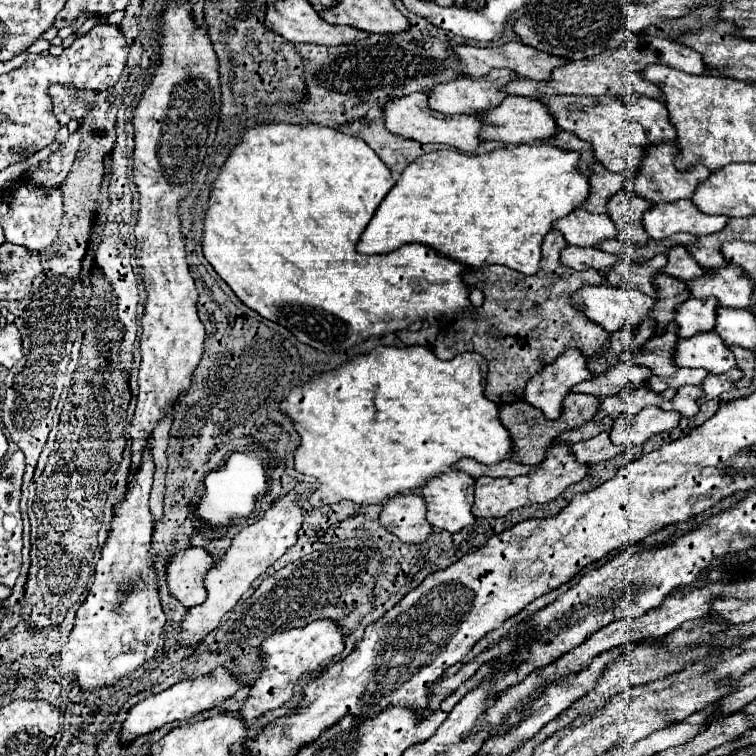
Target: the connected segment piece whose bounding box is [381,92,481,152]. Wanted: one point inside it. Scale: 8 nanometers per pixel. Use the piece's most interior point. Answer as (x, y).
(409, 116)

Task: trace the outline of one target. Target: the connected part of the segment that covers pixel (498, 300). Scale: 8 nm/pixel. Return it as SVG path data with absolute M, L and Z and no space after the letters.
M549 230L543 238L541 268L533 276L507 270L505 266L465 268L461 274L461 280L467 286L483 292L485 302L479 308L471 308L469 314L459 312L451 322L447 322L435 340L433 352L441 360L451 360L453 352L481 354L489 366L485 396L495 404L503 406L521 400L529 376L537 374L541 364L553 362L561 352L577 348L583 356L591 358L597 348L609 340L609 332L597 328L591 320L585 320L585 316L571 306L571 294L577 288L601 284L603 276L599 270L577 272L561 266L559 254L565 246L567 242L561 232Z

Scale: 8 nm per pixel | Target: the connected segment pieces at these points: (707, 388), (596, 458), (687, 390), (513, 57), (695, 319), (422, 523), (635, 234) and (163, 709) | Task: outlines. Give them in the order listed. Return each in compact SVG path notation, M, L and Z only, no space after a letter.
M709 374L709 376L703 380L701 388L703 388L707 400L717 398L721 392L727 390L727 374L719 374L719 376L717 376L717 374Z
M601 432L595 438L581 440L581 442L573 444L571 452L573 452L575 460L581 462L581 464L595 464L595 462L601 462L601 460L615 456L615 446L611 444L609 434Z
M681 386L673 398L673 410L685 418L693 418L697 408L697 386Z
M507 42L501 46L455 46L453 48L455 56L461 62L461 72L473 78L481 78L485 76L485 72L489 72L491 68L509 68L513 70L517 76L521 78L529 78L529 80L549 80L549 72L553 70L553 56L545 54L545 52L537 52L535 48L529 48L521 42Z
M691 298L677 306L675 322L679 326L677 336L689 338L697 332L713 330L713 320L717 318L717 300L709 298Z
M399 494L383 504L379 524L395 534L401 542L421 544L431 524L425 518L425 502L417 494Z
M619 190L615 196L607 202L607 214L619 228L617 238L625 244L633 246L645 246L647 232L641 224L641 214L645 214L651 208L651 204L629 190Z
M217 668L213 674L209 676L201 676L201 678L195 678L195 680L185 680L185 682L179 682L171 688L167 688L165 692L161 694L155 694L155 696L149 696L145 698L143 702L135 704L123 726L121 726L121 732L119 732L119 742L121 744L129 744L133 742L135 738L139 736L145 736L149 732L155 732L159 730L161 726L169 724L169 722L175 722L175 720L191 720L193 716L209 710L209 708L215 708L219 702L231 698L237 690L239 690L241 682L225 668Z

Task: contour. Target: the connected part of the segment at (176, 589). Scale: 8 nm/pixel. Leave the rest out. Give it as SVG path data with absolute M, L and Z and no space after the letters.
M187 548L171 556L167 570L167 588L173 598L177 598L185 608L193 608L205 602L203 578L215 560L203 548Z

